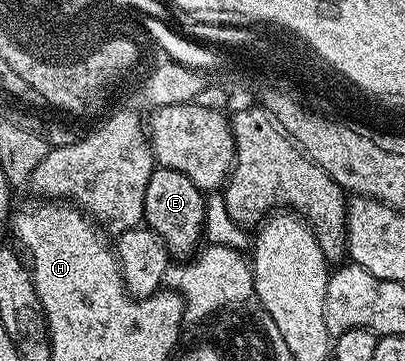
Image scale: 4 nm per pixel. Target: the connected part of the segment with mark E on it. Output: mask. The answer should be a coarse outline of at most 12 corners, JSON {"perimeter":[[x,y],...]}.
{"perimeter":[[158,166],[143,197],[144,226],[173,257],[198,250],[206,196]]}

